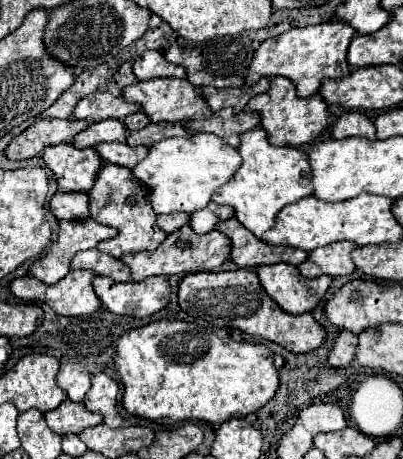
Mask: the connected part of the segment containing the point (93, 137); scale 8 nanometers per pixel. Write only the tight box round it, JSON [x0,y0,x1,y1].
[72,120,126,148]

